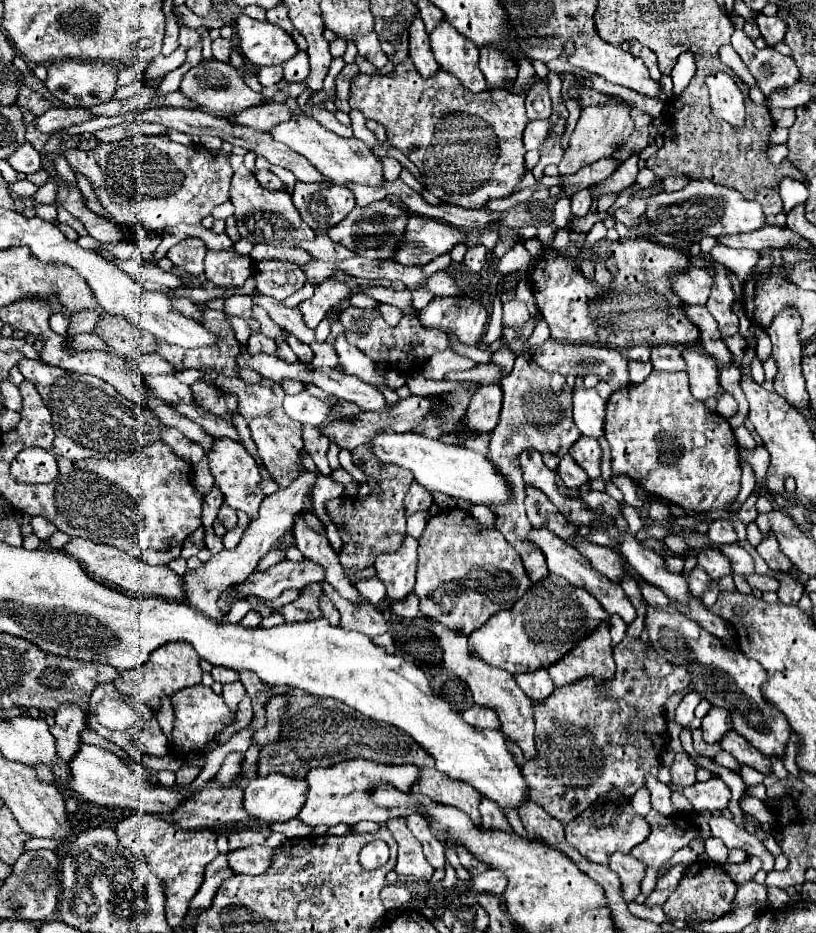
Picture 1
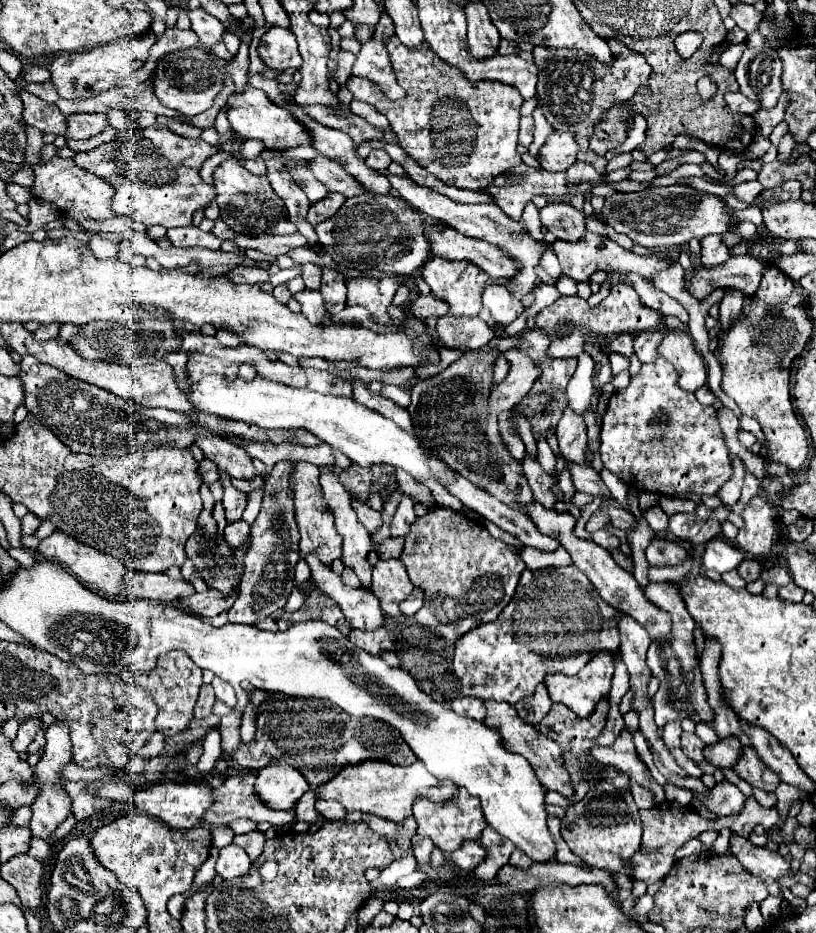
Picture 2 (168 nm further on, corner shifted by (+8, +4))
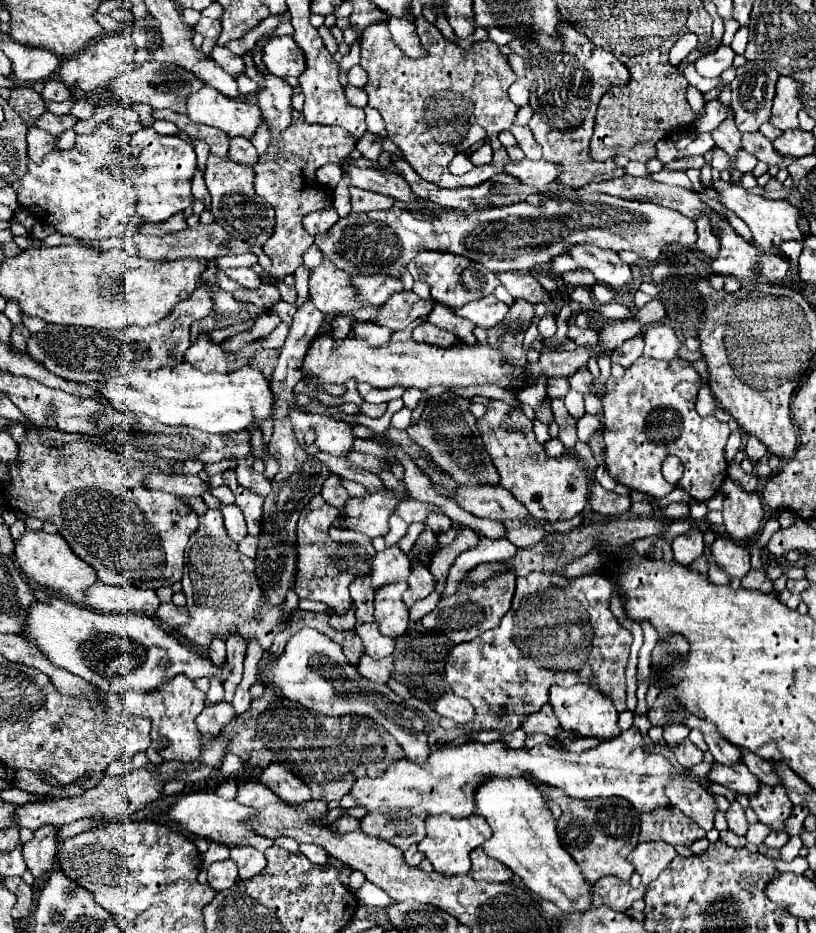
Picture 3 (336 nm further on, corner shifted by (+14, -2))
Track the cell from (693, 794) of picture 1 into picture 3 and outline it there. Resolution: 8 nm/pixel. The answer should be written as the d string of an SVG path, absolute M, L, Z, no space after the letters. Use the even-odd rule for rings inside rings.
M733 802L731 808L725 814L727 822L729 822L729 830L735 832L737 836L745 836L747 834L747 820L745 820L745 810L739 802Z

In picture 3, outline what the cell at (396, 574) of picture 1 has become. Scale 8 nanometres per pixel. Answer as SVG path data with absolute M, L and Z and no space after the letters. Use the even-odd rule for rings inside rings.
M405 582L387 584L375 592L375 620L379 632L389 638L399 638L407 630L409 608L403 604L401 596L407 590Z

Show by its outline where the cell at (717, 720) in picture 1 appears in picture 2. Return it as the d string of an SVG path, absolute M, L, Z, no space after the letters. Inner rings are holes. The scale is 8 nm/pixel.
M731 736L721 738L715 744L707 744L703 750L703 756L717 768L733 768L739 754L741 754L741 742Z

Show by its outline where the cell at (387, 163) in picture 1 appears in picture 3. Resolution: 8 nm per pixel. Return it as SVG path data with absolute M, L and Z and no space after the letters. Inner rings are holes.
M365 132L365 136L357 142L357 150L369 160L377 160L377 156L383 152L381 138L377 134L373 134L373 132Z

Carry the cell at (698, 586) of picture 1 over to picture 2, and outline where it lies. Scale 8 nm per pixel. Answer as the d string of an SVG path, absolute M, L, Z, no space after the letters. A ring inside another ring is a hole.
M655 536L651 540L651 544L645 550L645 556L651 566L659 566L659 568L677 566L677 564L683 564L689 560L689 552L685 548L665 540L663 536Z

